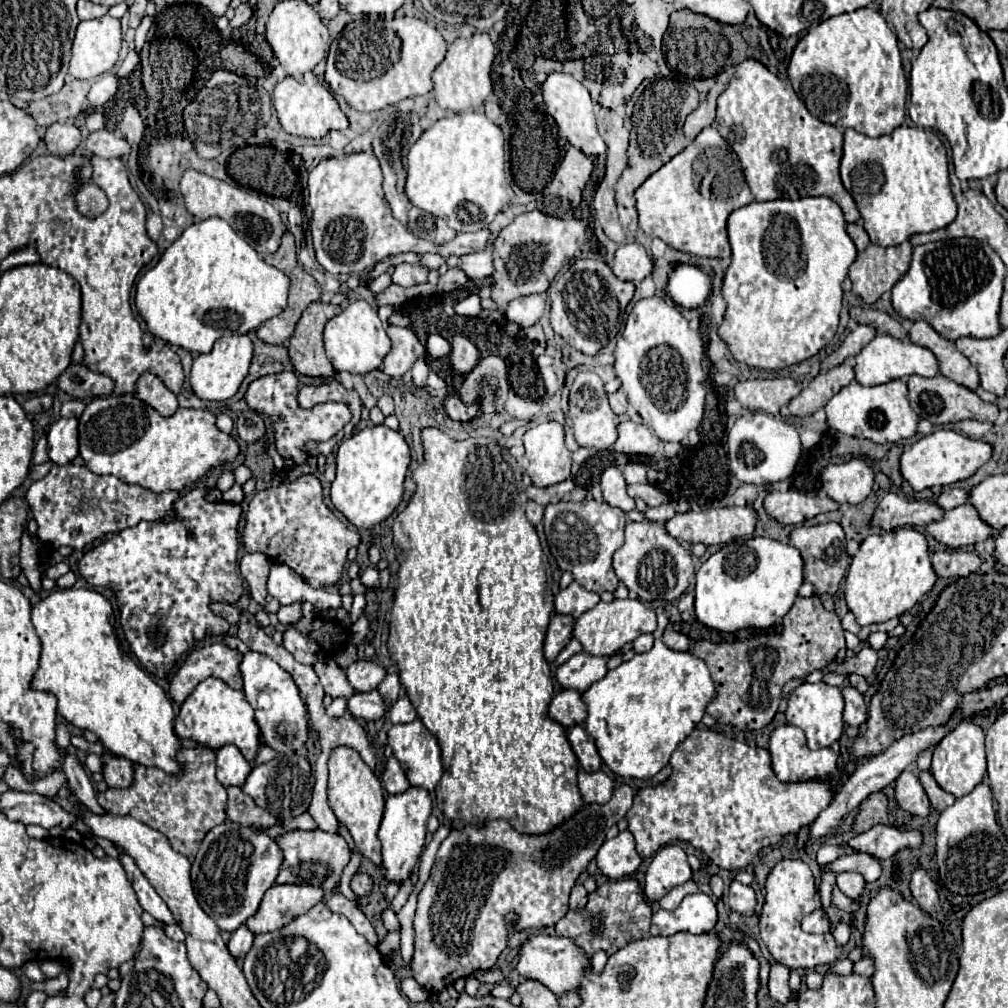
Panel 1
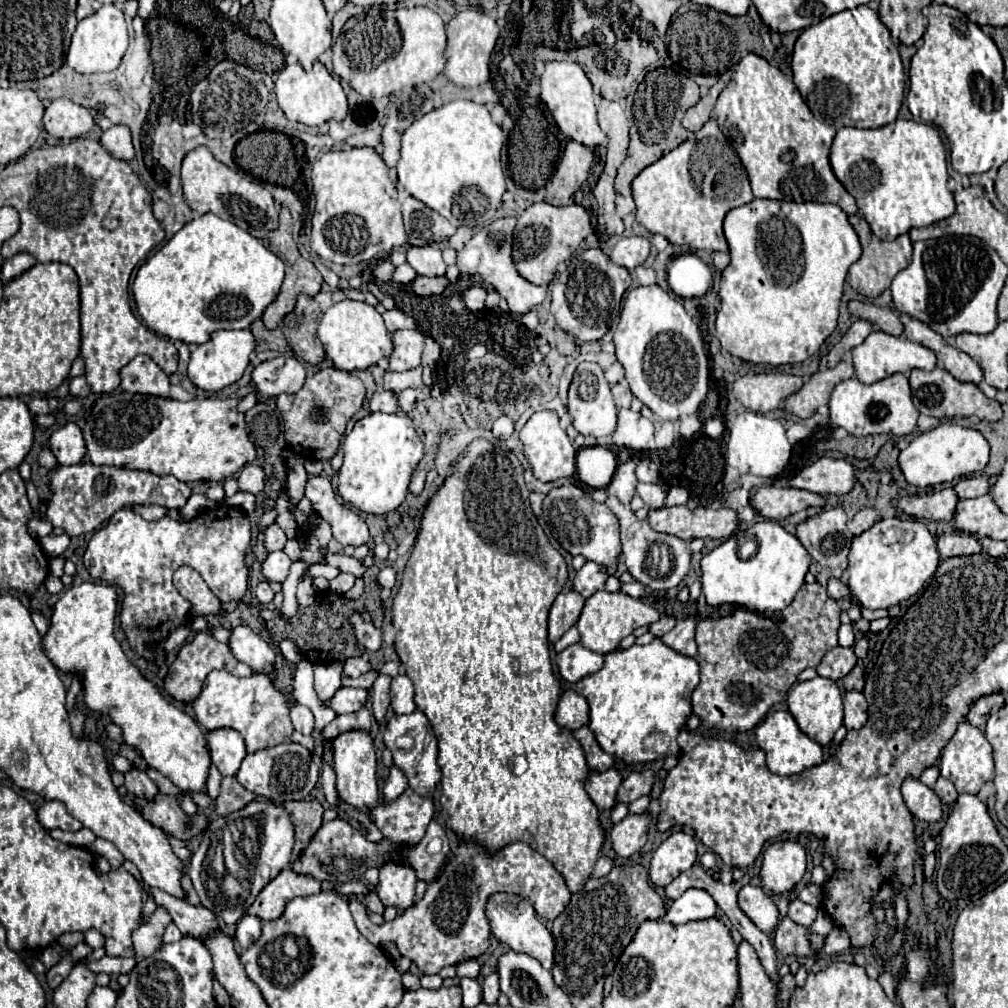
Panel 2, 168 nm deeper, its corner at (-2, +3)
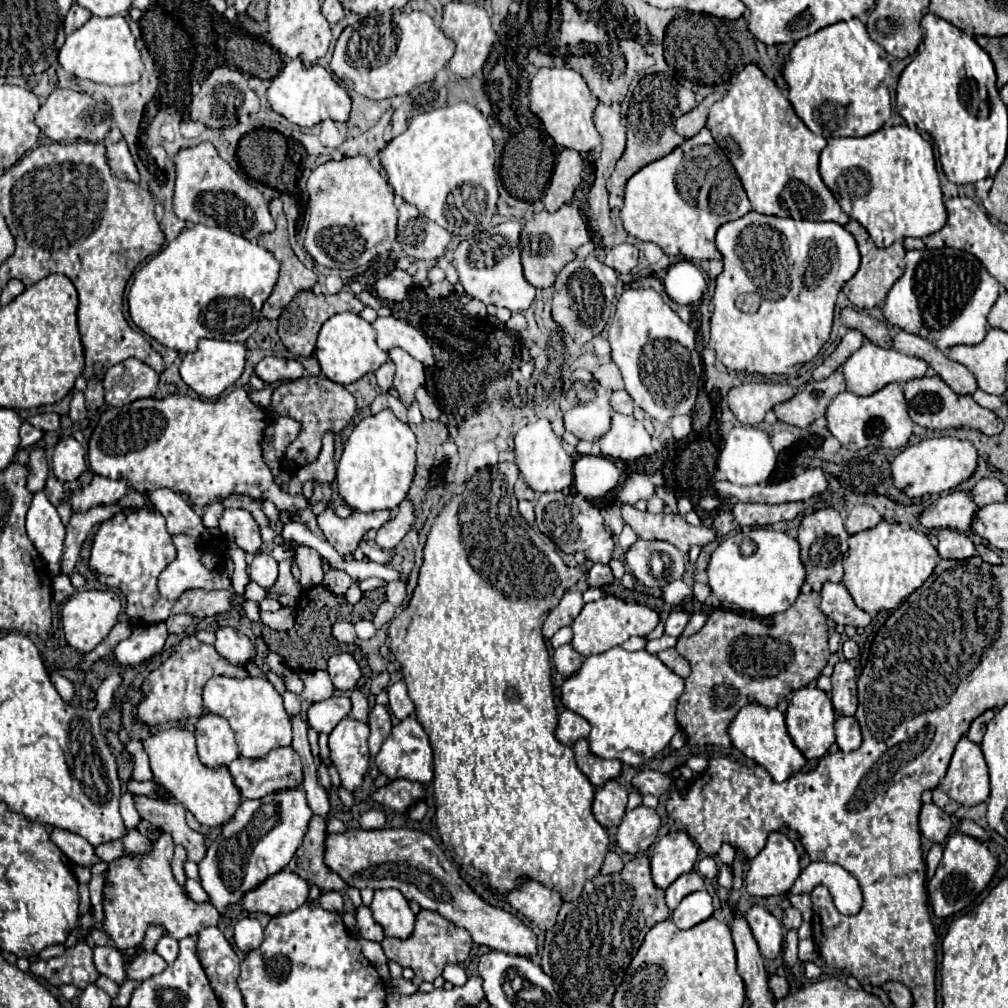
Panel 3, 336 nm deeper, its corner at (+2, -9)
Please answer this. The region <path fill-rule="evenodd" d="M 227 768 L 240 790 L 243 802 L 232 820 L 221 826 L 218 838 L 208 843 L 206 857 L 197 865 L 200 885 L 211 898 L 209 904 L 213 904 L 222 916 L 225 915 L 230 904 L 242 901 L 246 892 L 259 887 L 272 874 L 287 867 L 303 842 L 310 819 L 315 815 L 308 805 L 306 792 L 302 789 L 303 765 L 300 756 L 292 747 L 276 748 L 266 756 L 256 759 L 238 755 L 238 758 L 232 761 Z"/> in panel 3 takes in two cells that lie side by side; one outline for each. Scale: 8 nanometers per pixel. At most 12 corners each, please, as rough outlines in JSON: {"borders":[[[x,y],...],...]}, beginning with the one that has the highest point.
{"borders":[[[292,747],[256,759],[238,755],[227,768],[243,799],[302,787]],[[302,787],[243,799],[197,865],[209,904],[285,869],[314,815]]]}

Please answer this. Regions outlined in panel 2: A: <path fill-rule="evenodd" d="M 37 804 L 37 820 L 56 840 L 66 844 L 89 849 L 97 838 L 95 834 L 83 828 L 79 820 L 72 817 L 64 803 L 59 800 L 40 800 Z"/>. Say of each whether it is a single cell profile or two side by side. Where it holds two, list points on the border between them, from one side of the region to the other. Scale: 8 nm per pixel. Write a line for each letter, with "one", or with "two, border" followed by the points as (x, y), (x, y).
A: two, border (82, 828), (75, 831), (54, 828), (49, 831)

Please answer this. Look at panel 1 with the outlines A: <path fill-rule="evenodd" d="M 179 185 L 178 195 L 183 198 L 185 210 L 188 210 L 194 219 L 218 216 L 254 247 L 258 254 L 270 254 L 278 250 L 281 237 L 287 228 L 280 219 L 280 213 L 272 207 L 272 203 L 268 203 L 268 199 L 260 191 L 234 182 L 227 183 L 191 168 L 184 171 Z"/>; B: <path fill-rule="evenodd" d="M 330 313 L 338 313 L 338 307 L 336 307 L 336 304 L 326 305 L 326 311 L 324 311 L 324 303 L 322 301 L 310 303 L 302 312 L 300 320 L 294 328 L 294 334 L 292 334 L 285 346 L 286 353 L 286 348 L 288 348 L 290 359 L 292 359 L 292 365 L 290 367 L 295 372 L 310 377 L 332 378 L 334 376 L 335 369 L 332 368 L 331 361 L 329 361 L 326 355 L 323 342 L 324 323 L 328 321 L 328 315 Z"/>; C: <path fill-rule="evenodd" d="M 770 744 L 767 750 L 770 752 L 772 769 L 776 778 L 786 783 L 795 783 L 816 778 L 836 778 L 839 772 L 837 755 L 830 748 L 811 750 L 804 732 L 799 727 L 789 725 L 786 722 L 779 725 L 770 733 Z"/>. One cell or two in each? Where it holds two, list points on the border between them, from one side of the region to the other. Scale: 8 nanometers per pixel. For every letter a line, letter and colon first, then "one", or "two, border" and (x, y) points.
A: one
B: one
C: one

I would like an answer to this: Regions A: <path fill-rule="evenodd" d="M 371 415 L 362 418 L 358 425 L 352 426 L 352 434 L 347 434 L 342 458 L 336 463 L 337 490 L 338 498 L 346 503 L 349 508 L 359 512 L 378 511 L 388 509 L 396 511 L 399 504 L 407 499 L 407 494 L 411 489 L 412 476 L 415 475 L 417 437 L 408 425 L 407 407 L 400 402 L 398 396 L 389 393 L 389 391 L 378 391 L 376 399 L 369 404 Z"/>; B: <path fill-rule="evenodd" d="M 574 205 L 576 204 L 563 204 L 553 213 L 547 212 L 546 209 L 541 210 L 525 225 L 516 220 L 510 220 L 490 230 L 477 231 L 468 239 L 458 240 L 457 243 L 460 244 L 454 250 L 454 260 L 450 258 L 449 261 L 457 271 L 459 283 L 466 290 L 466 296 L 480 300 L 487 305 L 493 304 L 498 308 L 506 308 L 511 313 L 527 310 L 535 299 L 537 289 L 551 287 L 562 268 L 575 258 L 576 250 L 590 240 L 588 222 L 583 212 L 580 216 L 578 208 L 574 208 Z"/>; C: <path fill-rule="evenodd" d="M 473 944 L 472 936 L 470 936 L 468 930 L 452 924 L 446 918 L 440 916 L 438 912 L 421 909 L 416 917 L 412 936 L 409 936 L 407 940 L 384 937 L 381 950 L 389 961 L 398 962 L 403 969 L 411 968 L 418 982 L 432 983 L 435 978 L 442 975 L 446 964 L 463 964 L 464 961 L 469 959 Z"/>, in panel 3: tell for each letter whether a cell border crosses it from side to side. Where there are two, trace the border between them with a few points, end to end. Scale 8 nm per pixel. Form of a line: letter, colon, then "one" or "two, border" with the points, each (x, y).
A: two, border (371, 414), (388, 408), (406, 423)
B: two, border (523, 225), (519, 234), (522, 273), (525, 279), (536, 289)
C: one

